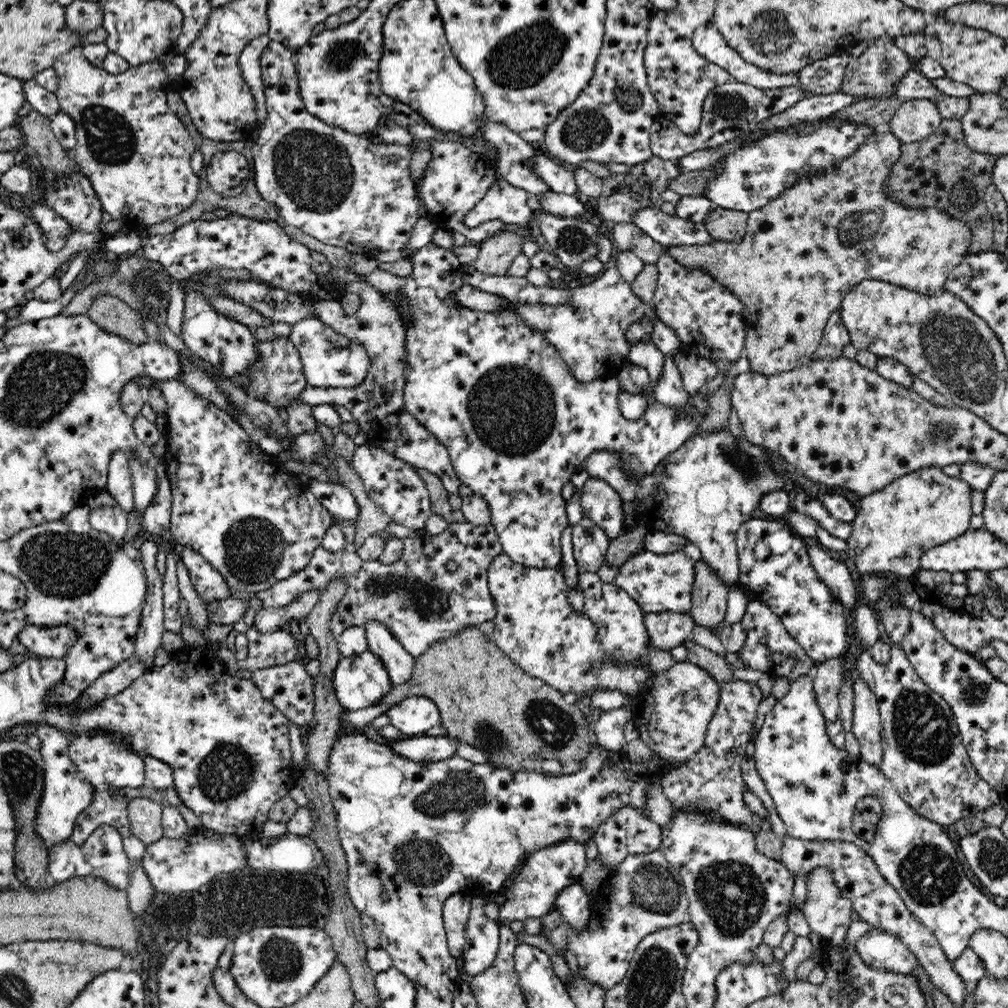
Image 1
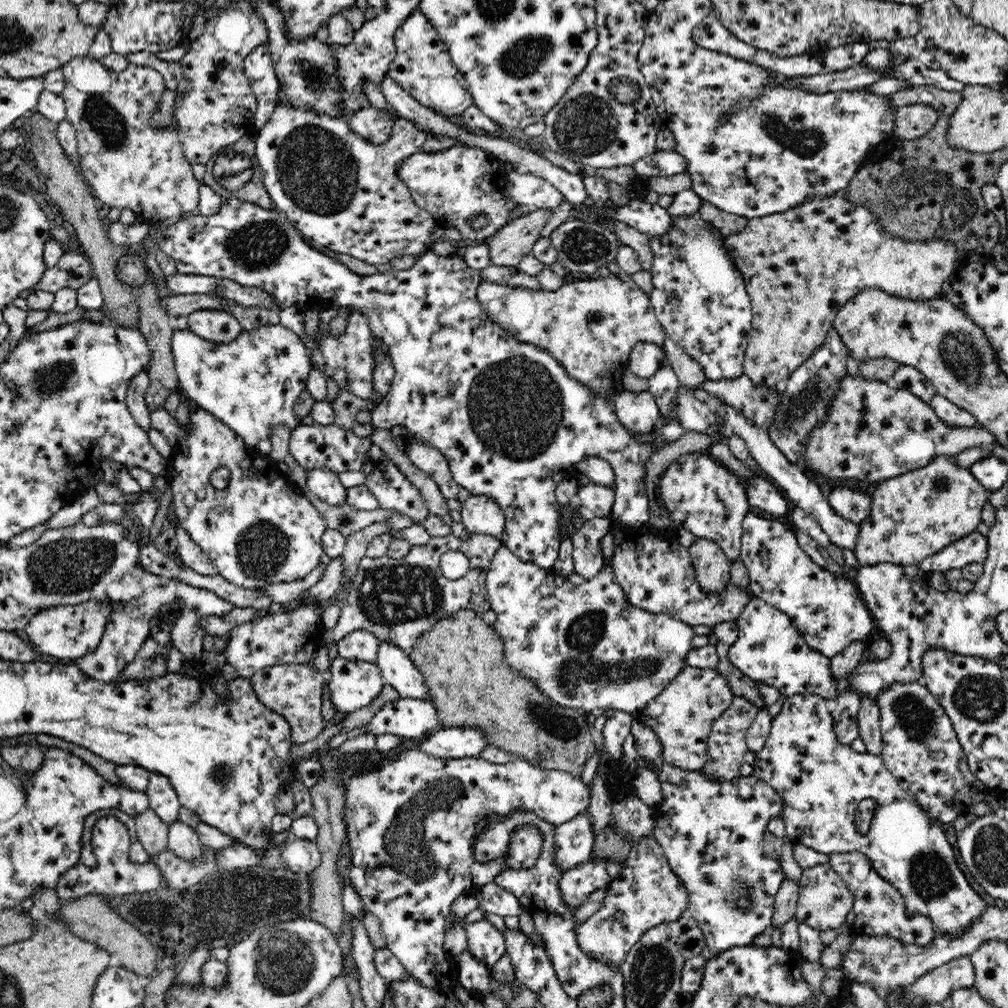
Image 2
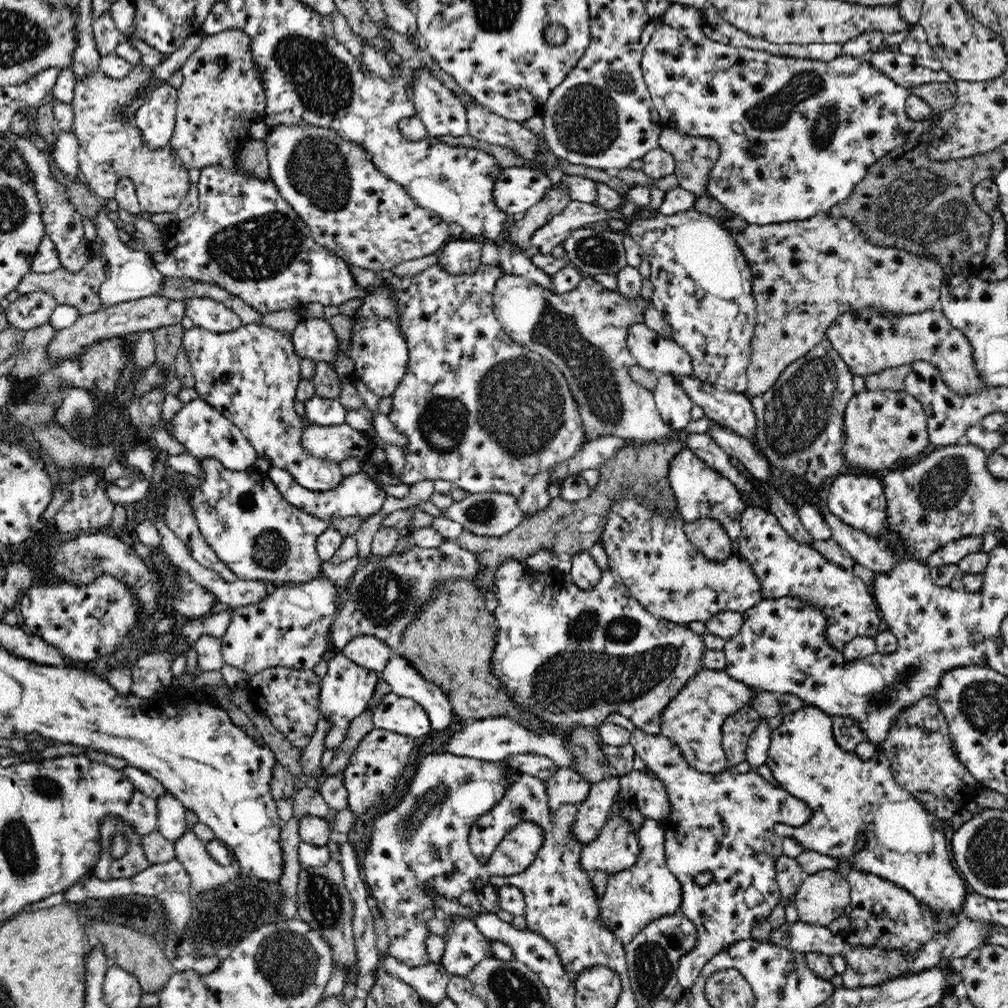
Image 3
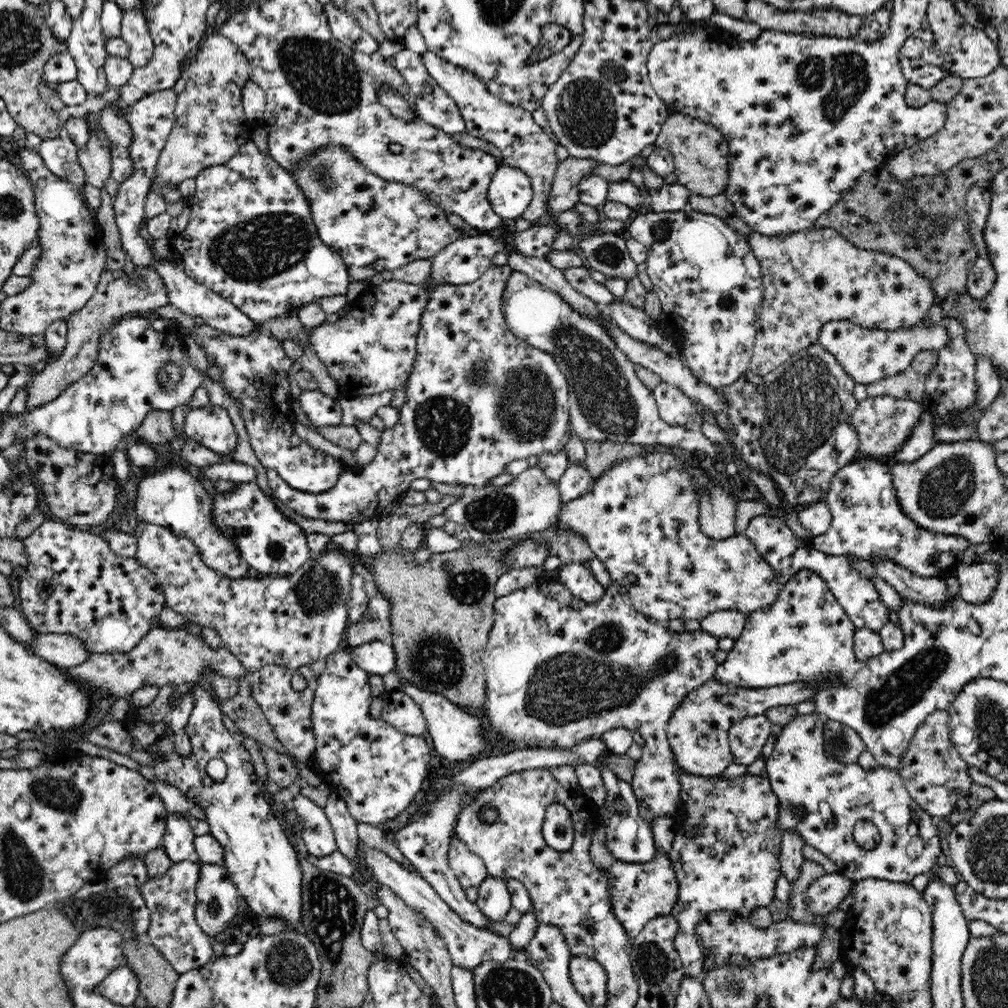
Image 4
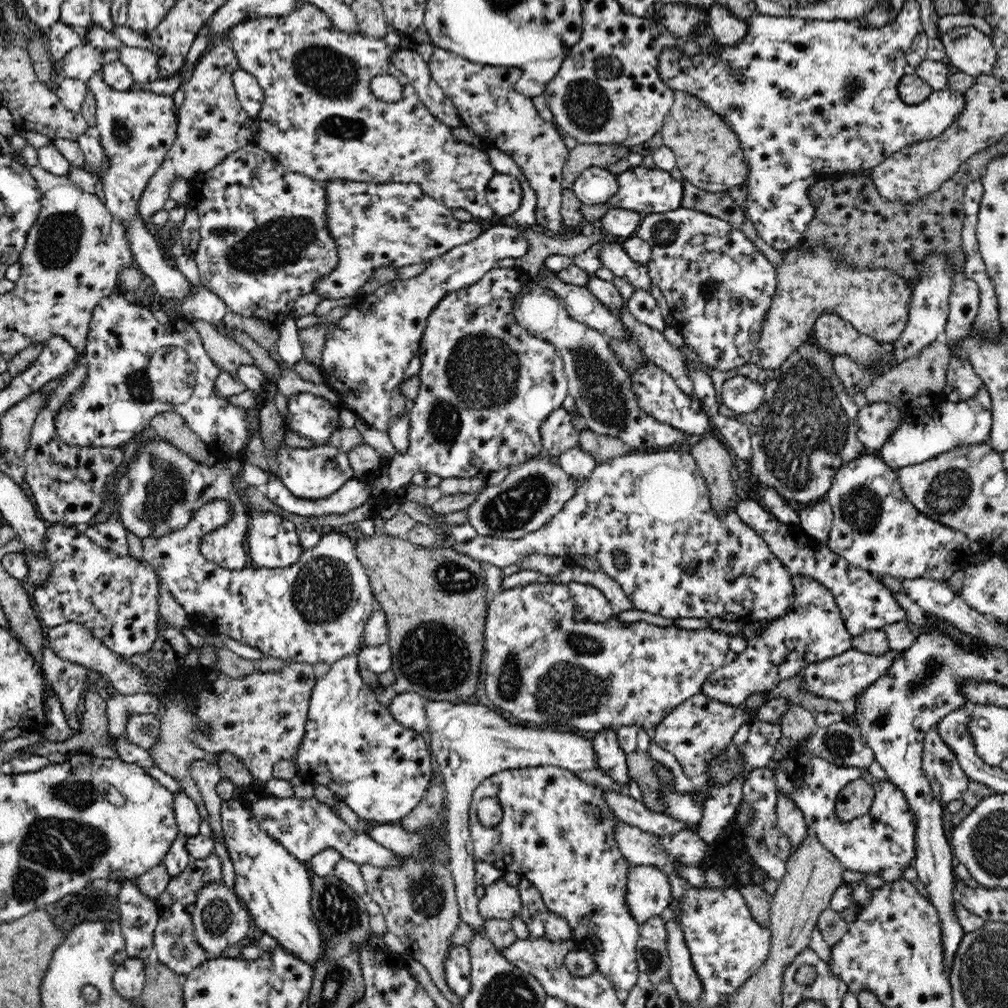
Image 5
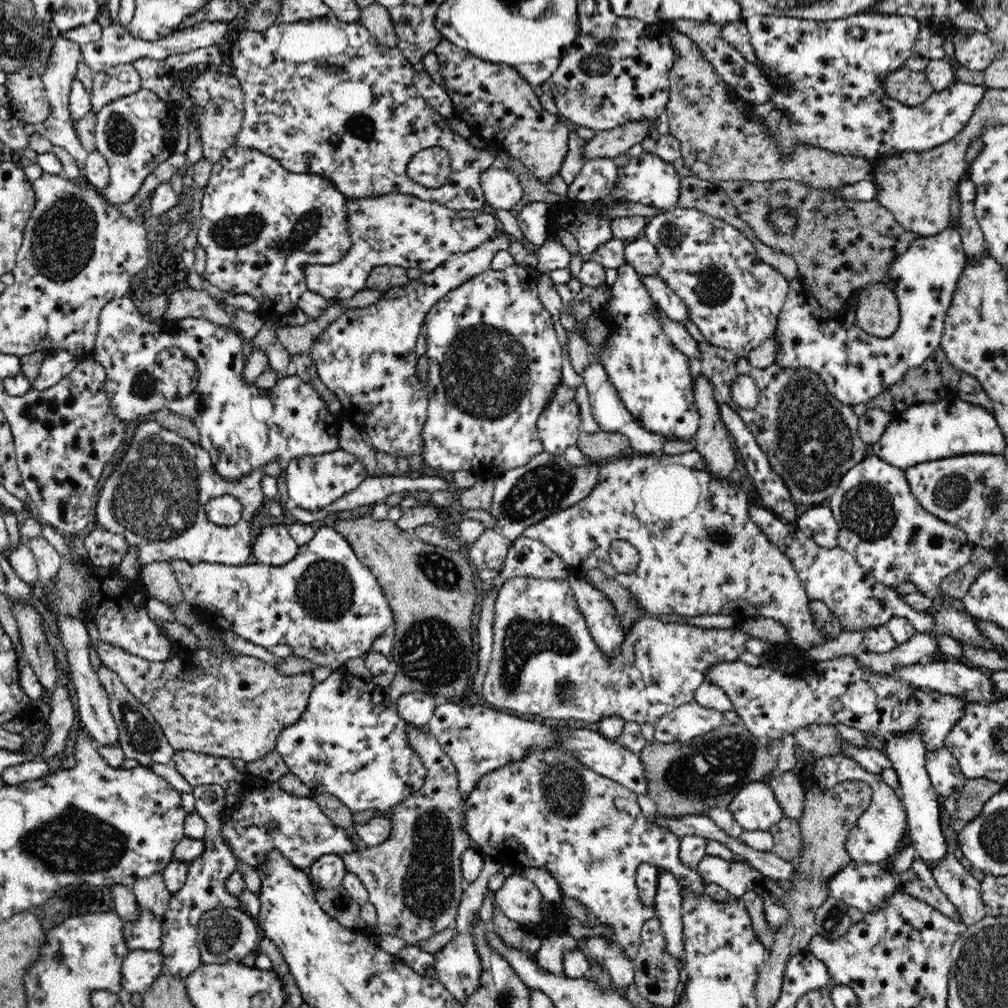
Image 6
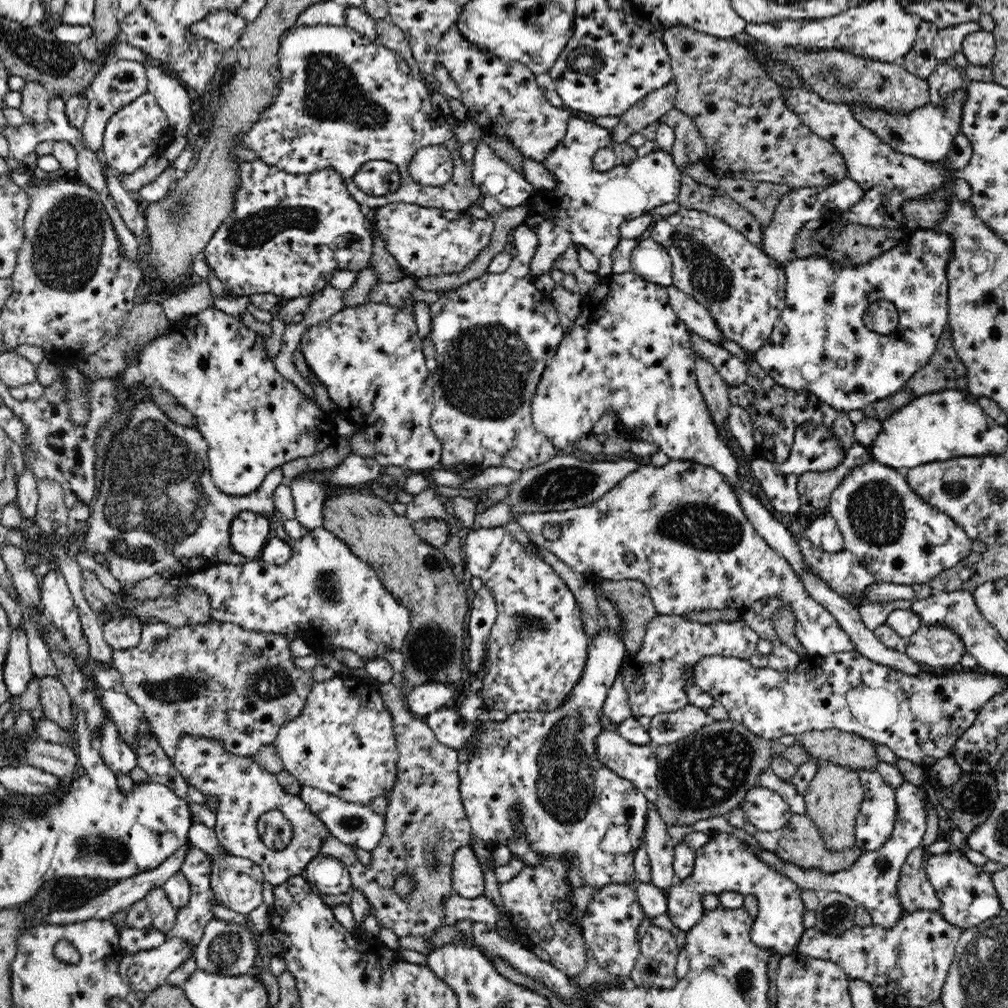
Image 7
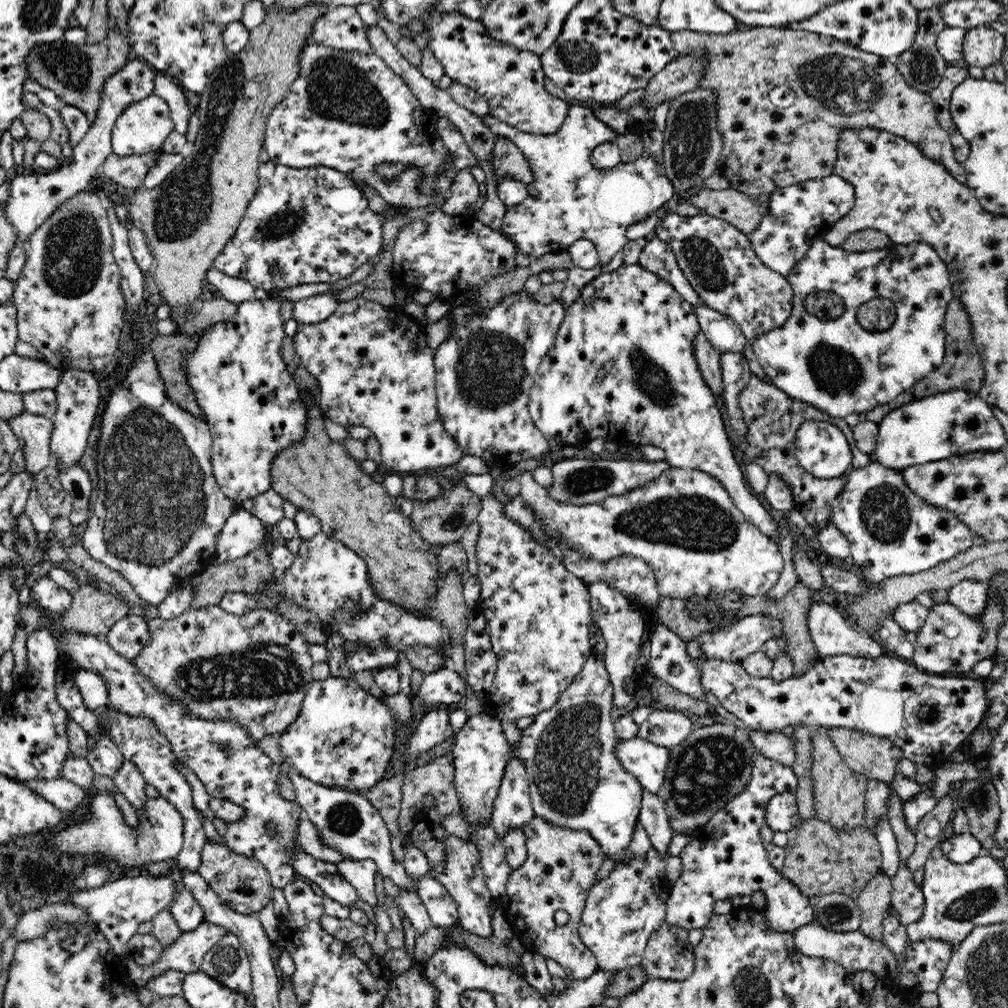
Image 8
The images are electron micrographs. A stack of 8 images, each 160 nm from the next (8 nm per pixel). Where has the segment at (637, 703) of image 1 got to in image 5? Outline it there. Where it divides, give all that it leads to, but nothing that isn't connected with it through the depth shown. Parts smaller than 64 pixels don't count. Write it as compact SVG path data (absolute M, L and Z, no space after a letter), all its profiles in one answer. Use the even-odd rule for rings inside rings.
M852 648L850 651L837 655L827 660L811 663L802 671L805 685L812 694L832 698L838 702L852 703L854 696L867 689L873 682L882 678L888 670L892 670L892 664L902 658L904 651L888 650L885 654L865 654ZM704 693L695 694L681 702L652 732L652 740L657 746L672 752L690 778L700 776L706 770L708 760L720 754L730 742L736 731L752 718L752 712L744 713L740 707L716 702Z

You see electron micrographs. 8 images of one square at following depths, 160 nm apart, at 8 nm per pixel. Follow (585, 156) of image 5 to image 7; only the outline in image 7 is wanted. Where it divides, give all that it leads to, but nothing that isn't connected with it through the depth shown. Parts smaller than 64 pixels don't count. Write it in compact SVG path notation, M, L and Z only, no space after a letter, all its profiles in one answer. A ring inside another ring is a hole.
M673 76L667 86L648 92L644 98L636 102L635 106L632 106L622 115L620 123L613 130L610 130L613 142L624 142L630 134L642 130L644 126L662 121L666 112L675 106L674 102L678 96L677 86Z

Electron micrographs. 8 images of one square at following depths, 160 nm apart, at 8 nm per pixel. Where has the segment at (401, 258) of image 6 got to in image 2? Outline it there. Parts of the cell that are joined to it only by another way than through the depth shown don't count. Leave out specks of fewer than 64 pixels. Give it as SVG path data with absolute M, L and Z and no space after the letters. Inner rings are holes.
M277 106L270 120L257 130L254 137L255 158L258 158L264 185L273 204L295 222L305 238L362 262L386 264L399 256L417 258L431 250L436 241L431 236L439 227L437 220L414 202L410 191L397 176L398 164L406 156L421 150L428 140L427 135L428 132L412 121L399 118L394 121L391 137L384 144L376 145L356 134L342 120L324 114L317 116L302 108Z

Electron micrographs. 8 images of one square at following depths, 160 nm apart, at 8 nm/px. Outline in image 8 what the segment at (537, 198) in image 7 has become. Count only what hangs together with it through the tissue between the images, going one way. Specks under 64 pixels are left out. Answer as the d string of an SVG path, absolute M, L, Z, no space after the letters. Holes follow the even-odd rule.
M572 103L563 125L560 126L560 130L556 130L556 134L522 132L490 114L485 116L483 120L495 135L506 136L516 144L526 157L526 161L528 161L534 174L534 181L528 183L527 186L528 198L520 204L506 207L506 212L501 220L502 226L499 229L509 237L517 250L532 259L544 256L544 254L564 251L575 240L587 238L594 243L599 254L599 262L608 264L629 241L625 235L626 229L654 215L658 208L664 206L674 194L672 182L664 175L664 167L662 166L662 139L653 128L644 136L646 144L640 158L634 162L620 162L611 169L598 170L590 162L592 150L602 142L614 141L617 136L614 130L596 119L586 104Z

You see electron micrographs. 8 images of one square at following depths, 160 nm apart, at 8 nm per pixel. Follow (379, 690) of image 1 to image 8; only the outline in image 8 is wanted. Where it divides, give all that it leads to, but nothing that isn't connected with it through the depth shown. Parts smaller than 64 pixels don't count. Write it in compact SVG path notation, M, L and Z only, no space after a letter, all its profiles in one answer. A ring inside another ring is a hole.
M328 677L312 681L303 700L298 718L280 735L284 764L308 780L324 786L340 786L352 793L362 793L384 778L394 756L394 720L387 705L362 689L353 677Z

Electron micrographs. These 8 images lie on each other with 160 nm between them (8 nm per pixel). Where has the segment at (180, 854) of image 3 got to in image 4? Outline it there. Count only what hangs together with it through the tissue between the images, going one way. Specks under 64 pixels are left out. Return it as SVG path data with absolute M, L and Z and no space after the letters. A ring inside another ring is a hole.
M199 862L200 878L195 895L194 916L198 927L210 940L216 940L239 915L240 894L226 867Z

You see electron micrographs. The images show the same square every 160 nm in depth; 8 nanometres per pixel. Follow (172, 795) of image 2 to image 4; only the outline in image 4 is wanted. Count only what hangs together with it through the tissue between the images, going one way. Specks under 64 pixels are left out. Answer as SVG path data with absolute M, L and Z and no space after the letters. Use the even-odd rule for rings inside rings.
M169 814L166 824L162 846L170 860L179 863L196 859L195 834L189 819Z

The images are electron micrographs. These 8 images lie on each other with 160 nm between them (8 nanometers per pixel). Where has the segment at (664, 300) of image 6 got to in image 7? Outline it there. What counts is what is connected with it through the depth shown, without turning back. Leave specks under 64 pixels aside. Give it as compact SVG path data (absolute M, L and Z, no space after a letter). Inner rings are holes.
M675 286L667 287L667 291L674 313L684 320L684 324L710 343L723 346L723 342L728 338L725 338L725 334L710 315L710 310Z

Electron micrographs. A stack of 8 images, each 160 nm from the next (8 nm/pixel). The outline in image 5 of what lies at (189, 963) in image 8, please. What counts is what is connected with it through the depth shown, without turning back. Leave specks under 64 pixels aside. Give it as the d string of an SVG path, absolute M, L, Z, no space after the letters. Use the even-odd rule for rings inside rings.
M128 957L113 976L116 993L129 1000L141 997L145 982L145 961L142 958Z

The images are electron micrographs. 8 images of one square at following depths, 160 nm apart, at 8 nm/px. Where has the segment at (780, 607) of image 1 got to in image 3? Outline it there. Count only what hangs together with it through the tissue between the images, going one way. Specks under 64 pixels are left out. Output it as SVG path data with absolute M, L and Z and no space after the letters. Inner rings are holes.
M744 508L742 514L741 534L737 539L738 552L750 563L753 571L762 585L762 595L764 599L776 599L785 597L800 597L802 601L817 604L821 608L825 608L825 613L829 618L827 626L827 639L836 646L836 649L843 651L844 645L850 642L856 636L875 636L883 629L883 620L871 589L856 576L853 569L846 569L842 566L833 564L826 560L820 552L817 552L810 545L798 542L796 538L792 538L790 534L778 524L779 520L776 516L768 514L762 508Z

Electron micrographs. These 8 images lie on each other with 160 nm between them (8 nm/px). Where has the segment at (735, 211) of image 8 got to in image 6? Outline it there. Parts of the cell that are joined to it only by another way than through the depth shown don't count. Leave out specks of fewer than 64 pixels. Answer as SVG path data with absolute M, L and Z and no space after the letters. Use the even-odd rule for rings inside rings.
M695 176L681 178L681 191L676 206L695 208L735 226L752 241L756 254L764 263L773 266L788 279L794 278L798 272L805 276L815 299L830 310L830 315L836 313L842 302L846 302L854 292L880 282L888 270L888 262L894 260L898 254L904 254L910 242L919 237L904 229L892 212L877 199L870 202L842 201L834 199L832 189L815 189L794 180L749 182L714 179L704 181ZM776 212L783 212L785 216L793 218L793 223L787 231L780 231L778 223L770 217Z

